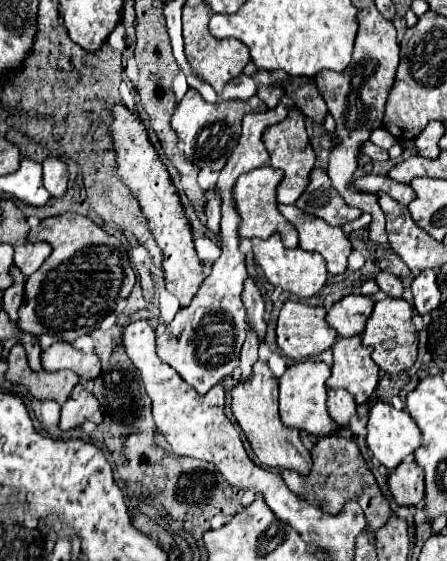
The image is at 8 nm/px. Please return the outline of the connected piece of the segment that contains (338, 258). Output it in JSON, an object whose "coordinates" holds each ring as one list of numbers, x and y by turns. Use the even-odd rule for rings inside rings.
{"coordinates":[[279,204,277,208,297,228,299,248,319,252,325,258,329,274,345,272,347,256,351,254,351,242,341,228,333,228,325,220,301,212,297,206]]}

